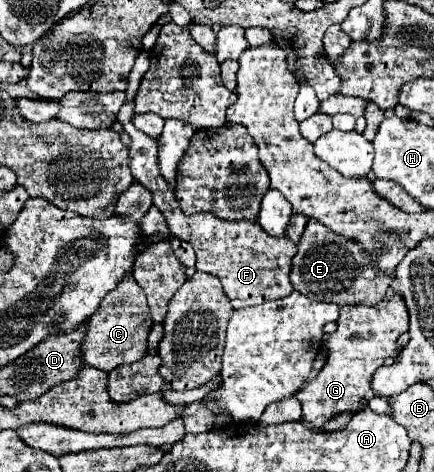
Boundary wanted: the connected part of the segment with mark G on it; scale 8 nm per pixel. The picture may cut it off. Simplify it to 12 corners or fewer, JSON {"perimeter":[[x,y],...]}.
{"perimeter":[[403,298],[343,306],[329,356],[297,396],[321,428],[359,412],[409,330]]}

